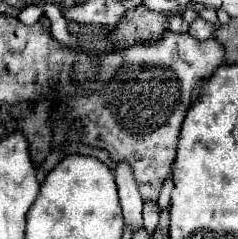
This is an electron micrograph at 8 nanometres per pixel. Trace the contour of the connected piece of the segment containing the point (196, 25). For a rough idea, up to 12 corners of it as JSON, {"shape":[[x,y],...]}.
{"shape":[[196,17],[188,31],[194,39],[206,41],[214,35],[214,25]]}

